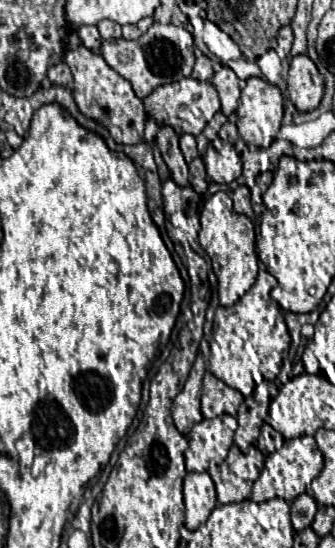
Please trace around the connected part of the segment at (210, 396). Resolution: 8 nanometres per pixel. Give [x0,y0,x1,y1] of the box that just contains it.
[201,372,243,418]

